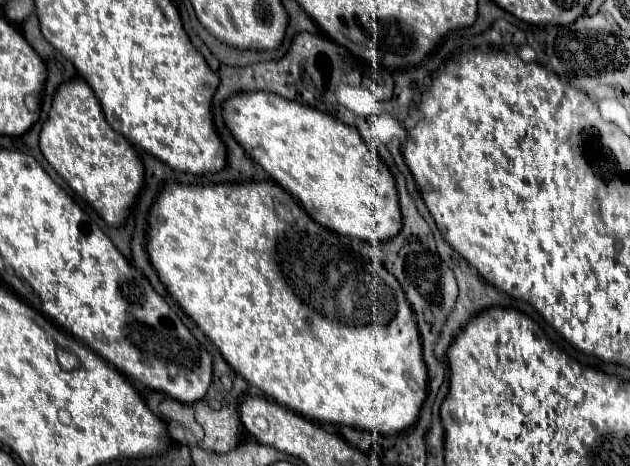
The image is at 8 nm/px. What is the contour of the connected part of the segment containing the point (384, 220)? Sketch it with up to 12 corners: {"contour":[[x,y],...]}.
{"contour":[[272,92],[224,124],[320,226],[398,234],[394,178],[354,126]]}

